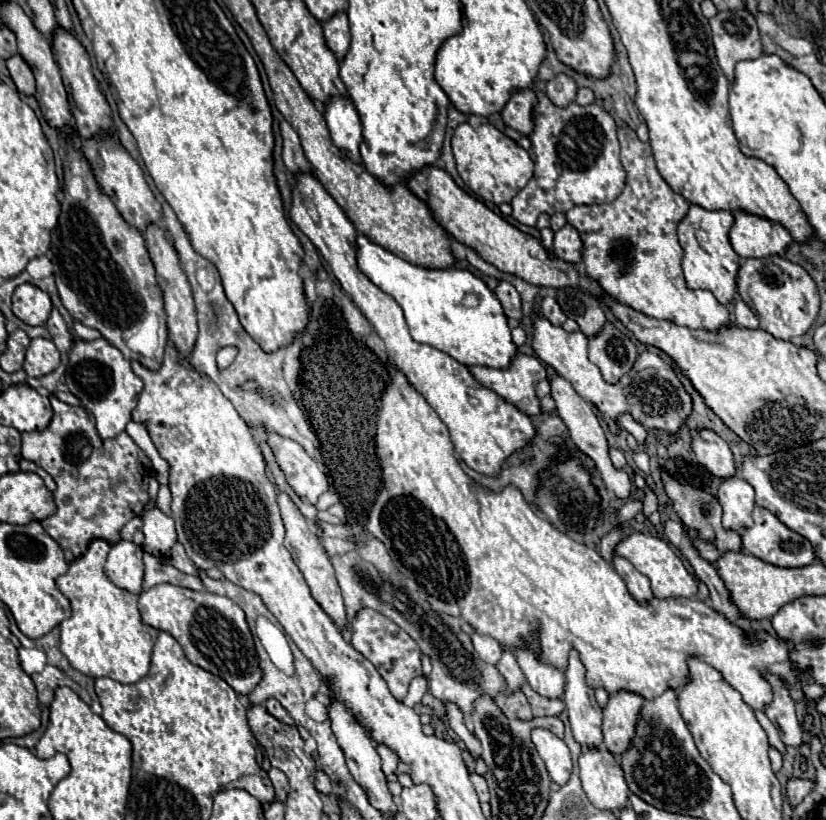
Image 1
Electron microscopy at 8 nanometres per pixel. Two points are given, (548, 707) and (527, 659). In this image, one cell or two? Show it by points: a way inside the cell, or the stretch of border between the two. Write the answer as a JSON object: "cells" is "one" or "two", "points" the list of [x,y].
{"cells":"two","points":[[527,683],[532,687],[532,690],[534,690],[534,692],[537,692],[538,694],[540,694],[540,696],[544,696],[544,698],[563,699]]}

